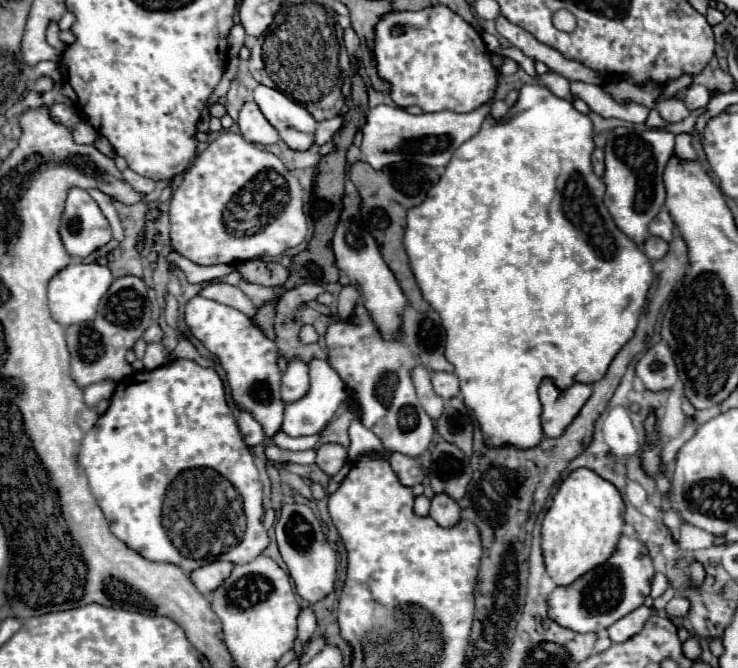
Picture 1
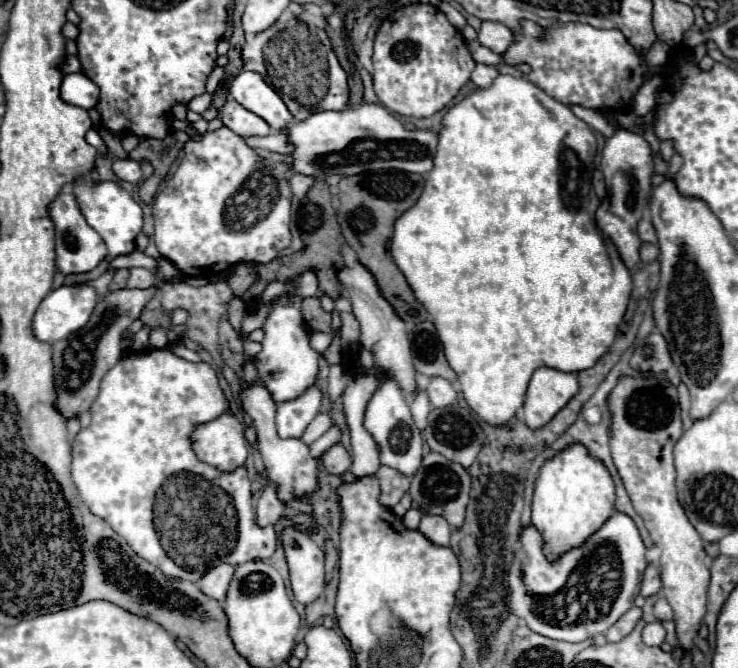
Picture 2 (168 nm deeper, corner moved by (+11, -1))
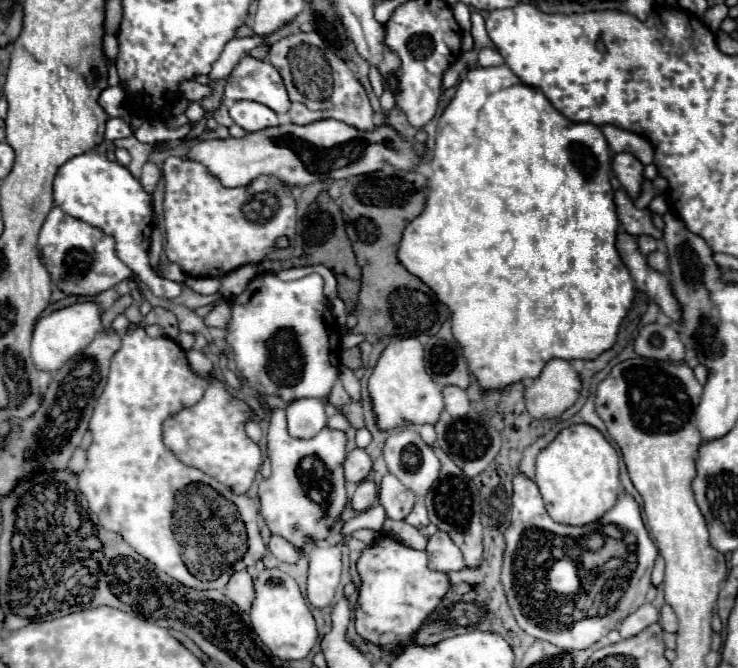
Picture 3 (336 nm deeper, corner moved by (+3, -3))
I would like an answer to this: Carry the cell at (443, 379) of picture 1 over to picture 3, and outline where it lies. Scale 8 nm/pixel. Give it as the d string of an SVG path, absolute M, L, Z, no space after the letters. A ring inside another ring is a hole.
M444 386L442 394L444 394L444 410L448 414L452 414L452 416L464 416L464 414L468 414L470 404L468 404L466 390L456 388L456 386Z

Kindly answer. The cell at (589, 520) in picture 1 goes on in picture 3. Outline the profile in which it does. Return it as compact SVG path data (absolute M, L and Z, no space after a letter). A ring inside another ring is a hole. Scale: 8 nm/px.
M588 424L564 428L556 440L536 456L536 484L546 512L558 524L586 526L604 516L618 500L618 454L610 442Z

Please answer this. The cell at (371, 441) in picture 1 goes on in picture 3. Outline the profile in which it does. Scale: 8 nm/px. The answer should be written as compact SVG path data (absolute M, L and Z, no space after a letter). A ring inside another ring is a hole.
M390 336L390 342L382 350L370 378L368 378L368 394L372 402L372 410L376 416L376 426L380 430L392 430L394 426L402 426L406 420L412 424L436 424L440 418L440 412L444 410L442 402L442 390L434 380L424 372L424 348L416 338L400 338L400 336Z

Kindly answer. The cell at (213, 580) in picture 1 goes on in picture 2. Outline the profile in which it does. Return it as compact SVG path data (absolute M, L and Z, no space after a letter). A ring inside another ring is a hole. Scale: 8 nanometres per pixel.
M220 564L216 568L212 568L200 582L198 588L216 600L224 600L224 594L228 592L228 582L232 582L232 574L234 574L234 566L232 564Z

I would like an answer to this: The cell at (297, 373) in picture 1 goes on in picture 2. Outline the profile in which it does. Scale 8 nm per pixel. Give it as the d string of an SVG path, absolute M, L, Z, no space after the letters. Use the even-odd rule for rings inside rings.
M300 276L286 280L286 282L270 282L260 300L262 304L268 306L268 316L262 324L264 330L264 340L262 340L262 350L256 356L256 372L260 382L266 386L266 390L272 394L274 402L288 402L296 400L308 386L316 384L318 376L318 358L320 354L310 346L310 330L308 324L302 316L302 296L296 294ZM278 298L286 298L288 304L276 302Z

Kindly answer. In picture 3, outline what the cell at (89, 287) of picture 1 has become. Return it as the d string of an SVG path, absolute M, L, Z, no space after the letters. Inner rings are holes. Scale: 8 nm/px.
M92 300L86 302L76 302L72 306L54 310L50 316L42 316L36 322L34 328L34 336L32 336L32 360L40 370L58 370L60 366L64 366L64 360L68 360L68 356L74 356L76 352L84 350L92 338L96 336L96 332L102 330L102 320L100 320L100 306Z

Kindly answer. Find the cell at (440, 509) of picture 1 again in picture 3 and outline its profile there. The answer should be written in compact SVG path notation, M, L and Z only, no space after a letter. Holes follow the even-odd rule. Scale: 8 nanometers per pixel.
M442 530L430 536L426 552L428 552L428 566L432 570L450 574L454 570L464 568L464 558L462 558L460 548L456 548L452 538Z

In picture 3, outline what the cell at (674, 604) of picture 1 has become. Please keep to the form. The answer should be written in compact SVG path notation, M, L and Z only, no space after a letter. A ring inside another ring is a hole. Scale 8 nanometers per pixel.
M664 604L662 610L660 610L660 626L666 632L676 632L678 630L678 618L676 618L676 614L672 612L672 608L668 604Z

